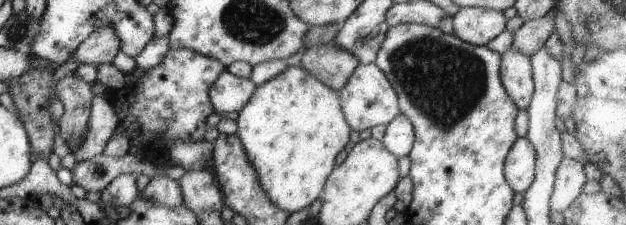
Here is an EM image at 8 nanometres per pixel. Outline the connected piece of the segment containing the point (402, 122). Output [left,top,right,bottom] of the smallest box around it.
[382,114,414,158]

